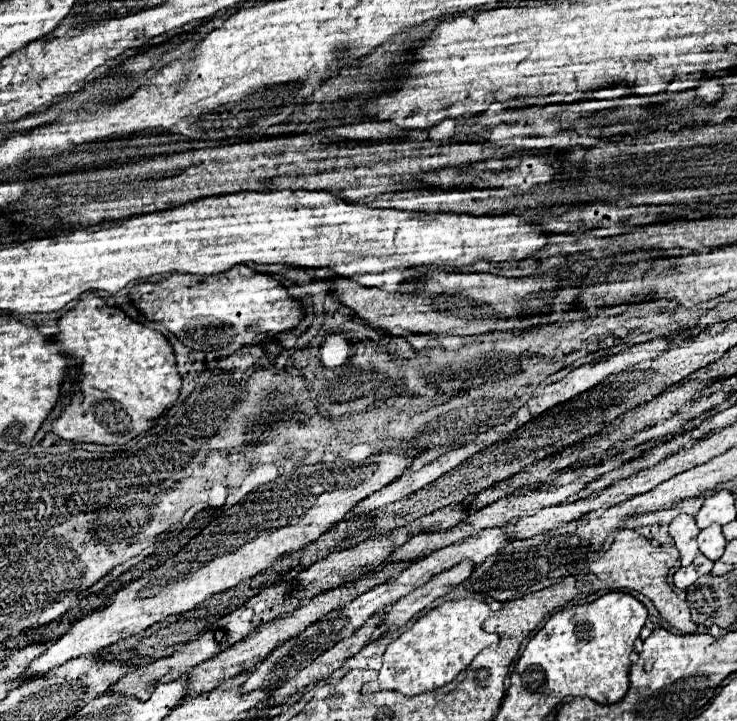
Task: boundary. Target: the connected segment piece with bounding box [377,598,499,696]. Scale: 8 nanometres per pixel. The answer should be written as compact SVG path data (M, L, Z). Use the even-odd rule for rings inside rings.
M475 598L443 602L441 606L429 610L387 646L377 680L379 688L397 690L405 696L417 696L451 682L483 648L499 642L497 634L487 634L481 628L489 612L487 602Z

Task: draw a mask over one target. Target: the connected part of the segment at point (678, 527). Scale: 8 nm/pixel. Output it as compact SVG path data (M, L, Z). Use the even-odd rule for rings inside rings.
M679 514L669 524L669 534L675 540L675 546L681 554L681 566L689 566L693 558L699 554L699 548L697 548L699 528L695 524L695 518L689 514Z

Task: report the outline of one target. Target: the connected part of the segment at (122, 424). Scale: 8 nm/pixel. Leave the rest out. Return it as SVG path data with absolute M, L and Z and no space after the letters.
M87 296L77 302L65 316L57 322L59 332L53 336L53 342L61 348L61 352L69 358L81 358L77 364L79 370L79 390L73 392L71 402L63 408L61 416L53 422L53 432L71 442L95 442L95 444L125 444L137 434L149 430L155 420L173 406L179 396L181 376L175 368L175 354L165 340L165 336L157 330L149 330L139 322L131 320L121 308L109 306L103 298Z

